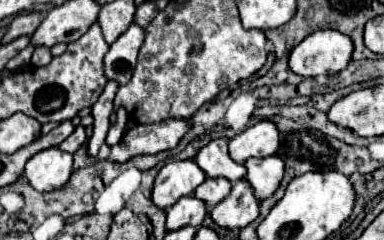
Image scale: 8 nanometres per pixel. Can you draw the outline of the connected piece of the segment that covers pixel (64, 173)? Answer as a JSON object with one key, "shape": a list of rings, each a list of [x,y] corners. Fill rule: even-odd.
{"shape":[[[60,148],[42,150],[26,162],[24,176],[38,192],[58,190],[72,176],[72,154]]]}

